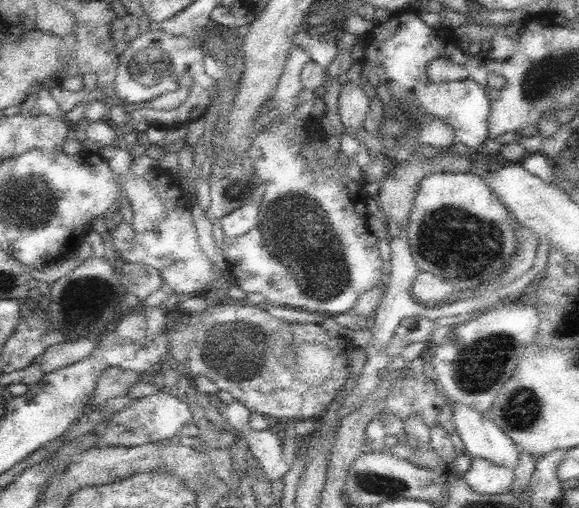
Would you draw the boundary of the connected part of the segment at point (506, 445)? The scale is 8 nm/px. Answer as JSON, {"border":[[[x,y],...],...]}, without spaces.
{"border":[[[456,403],[453,421],[457,434],[465,446],[465,454],[472,458],[482,457],[495,465],[515,469],[519,465],[521,451],[501,428],[491,419],[470,407]]]}

